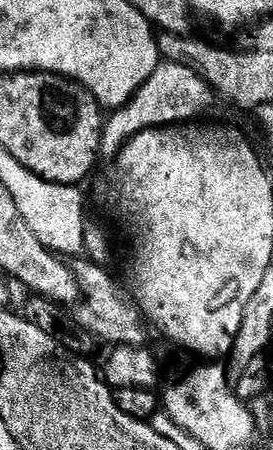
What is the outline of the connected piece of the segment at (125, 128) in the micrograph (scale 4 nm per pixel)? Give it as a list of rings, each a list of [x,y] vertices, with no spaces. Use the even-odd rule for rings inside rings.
[[[162,60],[155,67],[153,74],[144,81],[132,99],[112,114],[113,117],[104,122],[103,141],[106,146],[120,146],[122,143],[142,133],[144,129],[160,129],[163,125],[180,125],[198,120],[200,113],[209,109],[209,104],[215,101],[215,94],[209,84],[191,67],[183,67],[174,61]]]

